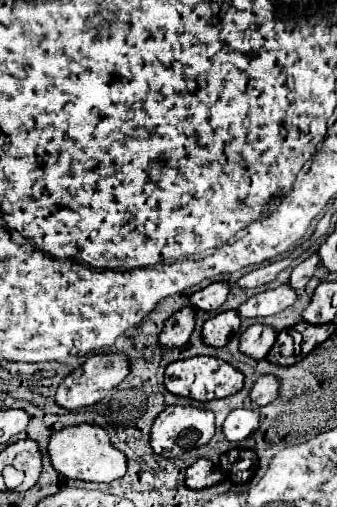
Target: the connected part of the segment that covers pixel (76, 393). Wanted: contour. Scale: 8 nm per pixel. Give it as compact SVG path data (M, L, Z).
M91 354L81 366L77 366L69 376L63 378L63 382L57 388L55 400L59 406L63 406L67 410L91 406L91 404L99 402L101 398L105 398L111 388L115 388L119 382L123 382L129 376L129 372L131 372L131 364L125 354Z

